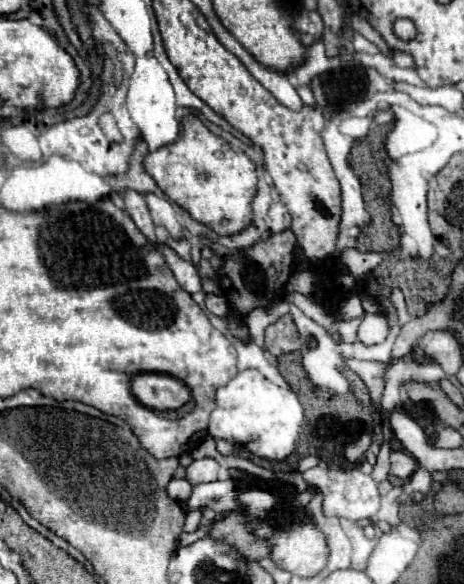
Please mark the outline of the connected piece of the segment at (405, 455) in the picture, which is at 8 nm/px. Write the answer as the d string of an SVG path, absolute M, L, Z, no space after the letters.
M403 450L391 452L391 474L393 476L407 480L415 470L417 470L417 460L409 452L403 452Z

